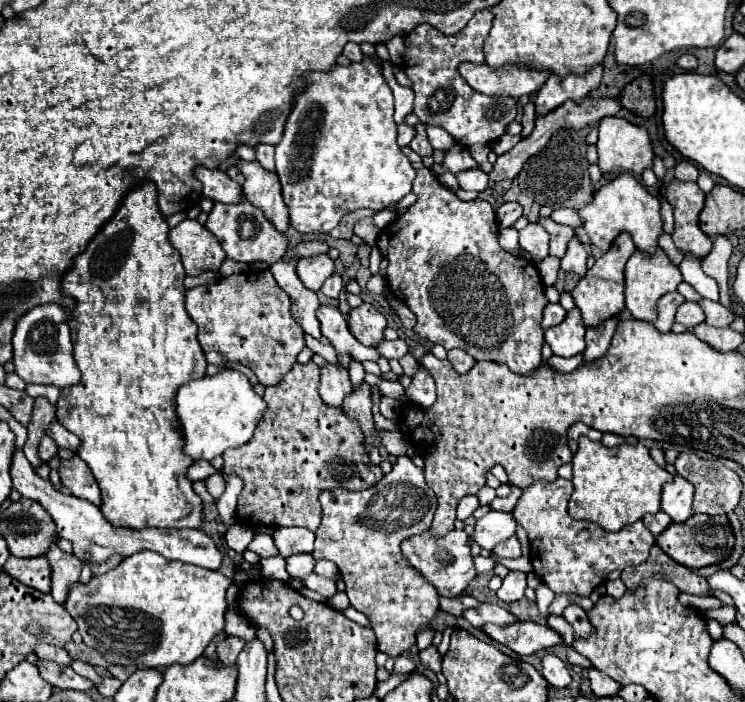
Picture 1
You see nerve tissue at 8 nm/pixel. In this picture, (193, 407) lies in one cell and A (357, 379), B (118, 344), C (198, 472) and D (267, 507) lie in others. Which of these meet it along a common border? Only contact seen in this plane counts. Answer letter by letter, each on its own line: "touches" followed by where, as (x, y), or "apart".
A: apart
B: touches (178, 419)
C: touches (201, 459)
D: touches (253, 430)

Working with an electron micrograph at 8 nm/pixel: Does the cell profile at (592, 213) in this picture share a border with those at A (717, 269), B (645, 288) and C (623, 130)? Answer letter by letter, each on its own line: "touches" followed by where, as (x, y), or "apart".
A: apart
B: touches (647, 252)
C: touches (628, 172)

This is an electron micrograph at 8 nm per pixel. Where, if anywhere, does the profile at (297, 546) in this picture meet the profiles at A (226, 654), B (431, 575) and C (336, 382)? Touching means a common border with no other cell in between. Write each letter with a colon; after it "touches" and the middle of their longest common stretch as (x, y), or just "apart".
A: apart
B: apart
C: apart

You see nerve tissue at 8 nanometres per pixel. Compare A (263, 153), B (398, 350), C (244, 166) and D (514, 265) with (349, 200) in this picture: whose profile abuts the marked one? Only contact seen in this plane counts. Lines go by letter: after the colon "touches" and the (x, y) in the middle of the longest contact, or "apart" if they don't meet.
A: touches (274, 157)
B: apart
C: touches (283, 196)
D: touches (411, 165)

